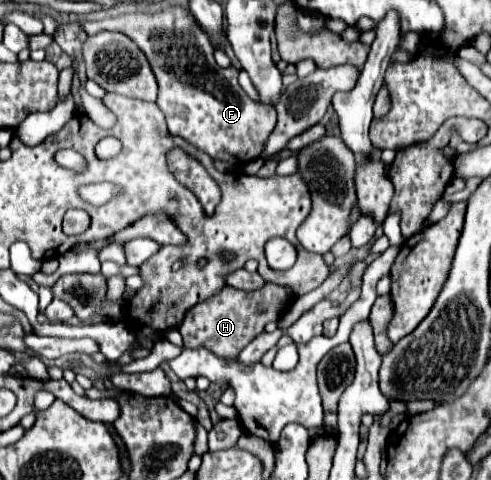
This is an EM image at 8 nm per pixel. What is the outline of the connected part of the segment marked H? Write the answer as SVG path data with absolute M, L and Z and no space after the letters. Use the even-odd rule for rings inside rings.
M269 282L269 296L251 296L249 292L237 288L223 288L217 296L199 302L189 310L179 326L185 348L207 348L209 352L233 360L257 334L263 332L267 322L277 322L287 308L295 302L295 296L285 286L275 286Z

